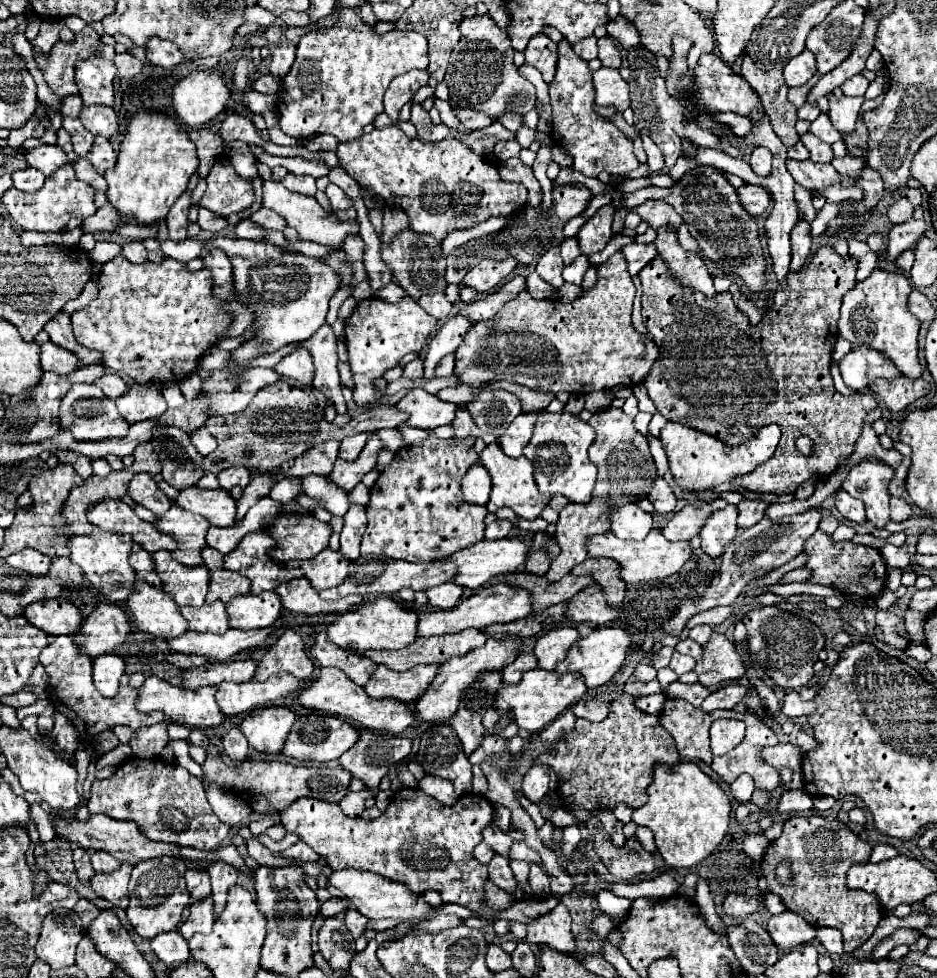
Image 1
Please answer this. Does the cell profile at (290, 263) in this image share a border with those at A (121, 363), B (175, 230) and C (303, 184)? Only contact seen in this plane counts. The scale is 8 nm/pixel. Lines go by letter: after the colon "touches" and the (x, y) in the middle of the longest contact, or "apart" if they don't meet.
A: touches (175, 260)
B: touches (178, 240)
C: apart

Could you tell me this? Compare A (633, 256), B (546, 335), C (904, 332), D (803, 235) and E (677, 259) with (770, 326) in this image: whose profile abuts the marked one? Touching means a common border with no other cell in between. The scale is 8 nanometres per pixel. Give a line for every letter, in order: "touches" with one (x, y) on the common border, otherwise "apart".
A: touches (646, 264)
B: touches (655, 359)
C: touches (840, 308)
D: touches (798, 270)
E: touches (679, 282)

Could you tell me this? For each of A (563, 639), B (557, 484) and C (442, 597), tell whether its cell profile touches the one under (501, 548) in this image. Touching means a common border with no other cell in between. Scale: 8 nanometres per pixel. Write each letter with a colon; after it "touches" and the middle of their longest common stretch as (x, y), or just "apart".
A: apart
B: apart
C: touches (459, 585)

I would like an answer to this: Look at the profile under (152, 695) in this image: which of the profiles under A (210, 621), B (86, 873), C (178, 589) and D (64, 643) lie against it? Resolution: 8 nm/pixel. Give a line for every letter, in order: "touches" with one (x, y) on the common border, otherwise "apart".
A: apart
B: apart
C: apart
D: touches (146, 712)

